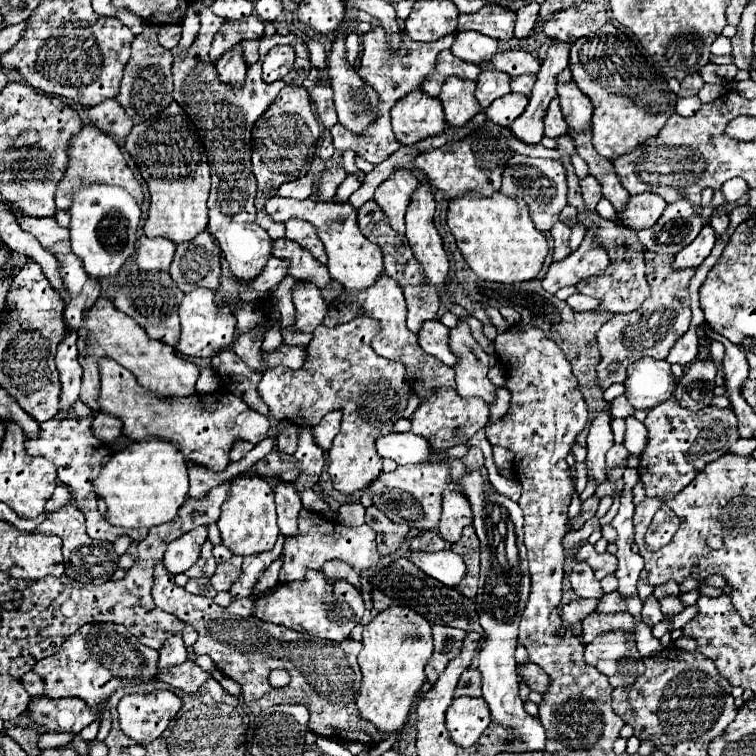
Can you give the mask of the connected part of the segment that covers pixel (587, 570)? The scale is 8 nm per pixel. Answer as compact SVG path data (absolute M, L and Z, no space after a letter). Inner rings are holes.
M581 561L573 567L571 575L571 585L573 585L573 591L577 593L578 598L600 598L603 595L603 591L600 586L600 582L595 579L595 573L593 569L589 567L589 563Z

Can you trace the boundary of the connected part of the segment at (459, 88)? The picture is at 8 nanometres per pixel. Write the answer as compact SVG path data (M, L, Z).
M449 77L439 95L447 125L463 127L467 125L477 113L481 113L481 105L475 99L475 81L463 81L457 77Z

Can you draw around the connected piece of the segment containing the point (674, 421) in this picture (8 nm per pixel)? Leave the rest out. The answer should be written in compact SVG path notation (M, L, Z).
M675 397L655 405L647 411L647 447L641 453L641 463L637 467L641 483L647 491L647 497L671 499L683 487L687 487L705 465L723 457L729 447L739 439L737 417L731 409L707 407L701 411L689 411L681 407Z

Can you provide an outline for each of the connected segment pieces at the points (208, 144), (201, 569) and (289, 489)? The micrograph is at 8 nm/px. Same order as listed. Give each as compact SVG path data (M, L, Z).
M201 9L199 13L201 17L201 29L199 29L199 37L197 41L191 45L191 49L187 53L181 53L177 47L173 49L175 55L175 63L173 63L173 99L183 107L183 111L191 117L191 121L195 123L195 127L199 129L201 141L205 145L207 151L207 161L211 167L211 195L209 195L209 233L217 239L223 257L231 269L231 275L241 283L241 285L249 285L267 265L269 257L273 255L273 239L267 235L267 231L263 227L259 227L255 223L255 177L251 171L251 129L257 121L257 117L271 105L271 99L265 101L263 97L255 97L253 93L249 93L247 89L235 91L235 89L227 89L225 85L219 83L217 73L215 73L215 65L209 63L209 47L211 41L215 37L215 33L221 29L217 15L213 15L209 9Z
M207 541L203 545L203 549L201 549L201 555L199 555L197 563L191 569L187 569L185 575L187 577L211 577L215 573L215 567L217 567L217 563L215 563L215 559L211 555L211 543Z
M275 483L275 505L277 505L277 525L281 535L293 537L297 533L299 513L303 509L299 495L291 483Z

